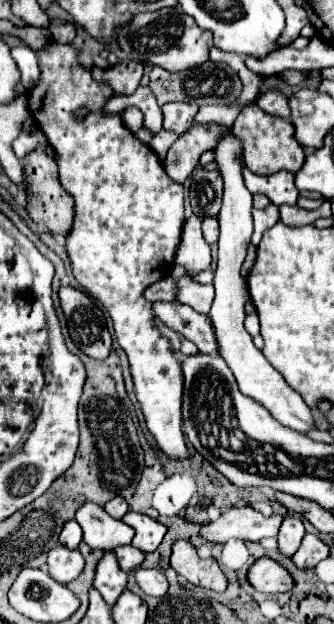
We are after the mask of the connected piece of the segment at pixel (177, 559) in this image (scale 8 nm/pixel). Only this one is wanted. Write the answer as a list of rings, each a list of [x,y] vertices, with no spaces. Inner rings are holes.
[[[177,540],[173,544],[171,568],[177,574],[183,574],[195,586],[209,588],[213,592],[225,592],[227,588],[227,578],[223,576],[217,560],[201,560],[195,546],[191,546],[187,540]]]

